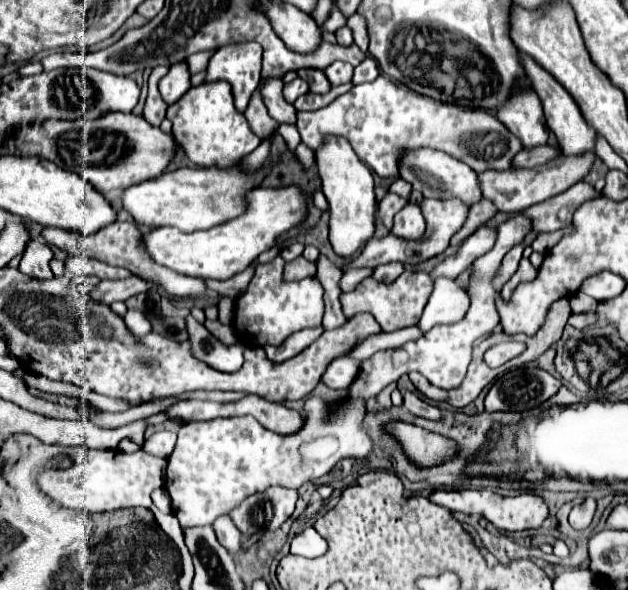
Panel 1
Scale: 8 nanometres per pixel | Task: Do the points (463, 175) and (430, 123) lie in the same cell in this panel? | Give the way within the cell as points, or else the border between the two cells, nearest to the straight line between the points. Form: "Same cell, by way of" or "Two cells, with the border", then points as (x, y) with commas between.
Two cells, with the border (400, 177), (403, 156), (409, 154), (410, 151), (419, 151), (423, 148), (444, 152), (446, 155), (468, 164), (478, 174)

